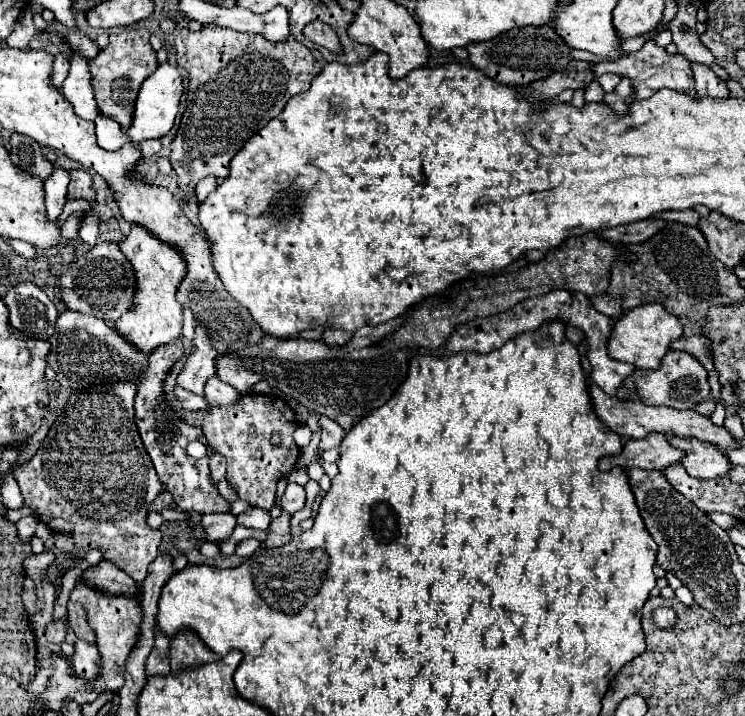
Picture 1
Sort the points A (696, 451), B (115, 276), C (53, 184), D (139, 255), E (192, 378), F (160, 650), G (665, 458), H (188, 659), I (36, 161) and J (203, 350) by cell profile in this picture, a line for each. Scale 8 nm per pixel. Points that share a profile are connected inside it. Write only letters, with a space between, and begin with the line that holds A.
A
B
C
D
E J
F
G
H
I

